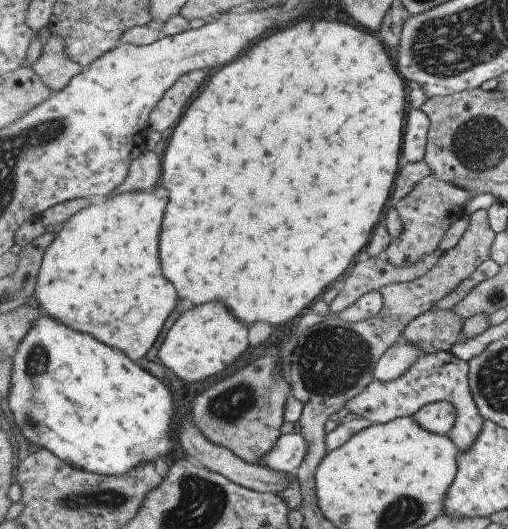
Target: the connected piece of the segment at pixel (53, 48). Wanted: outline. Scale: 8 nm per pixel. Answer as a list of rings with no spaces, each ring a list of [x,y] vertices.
[[[50,23],[48,27],[50,37],[43,44],[41,55],[32,68],[57,92],[65,88],[85,68],[66,53],[66,40],[59,34],[51,33],[55,24]]]

